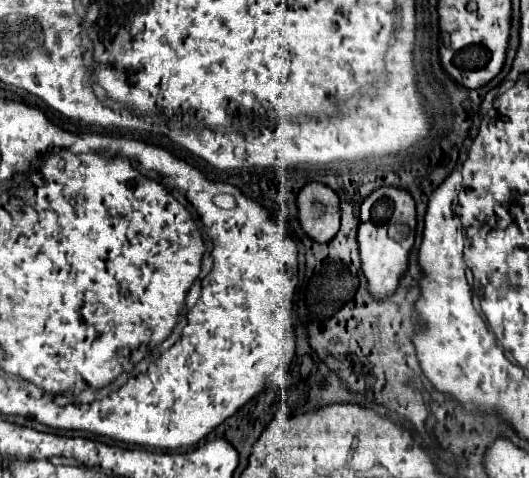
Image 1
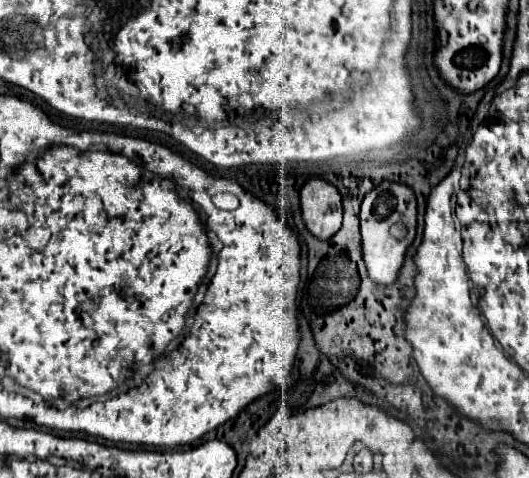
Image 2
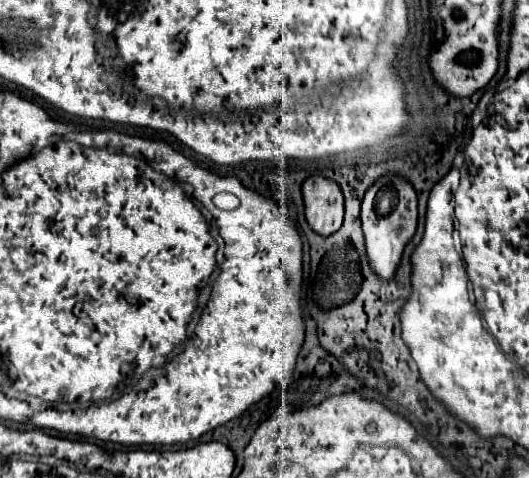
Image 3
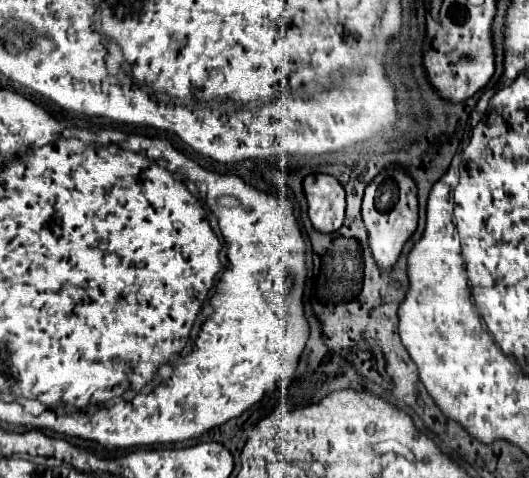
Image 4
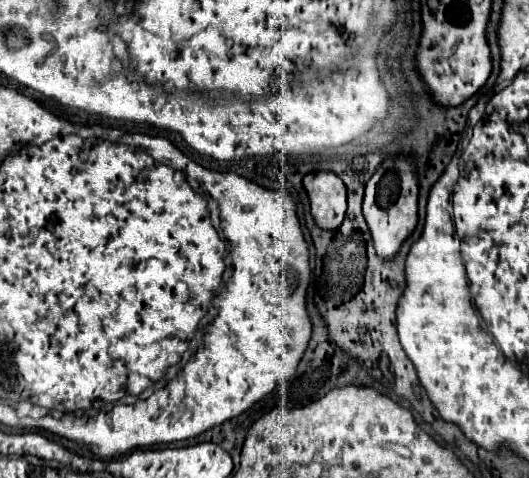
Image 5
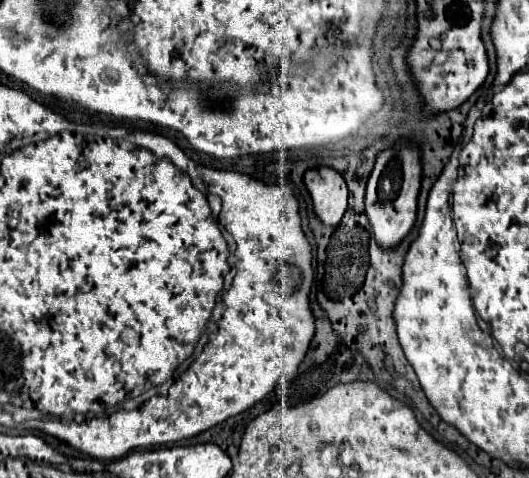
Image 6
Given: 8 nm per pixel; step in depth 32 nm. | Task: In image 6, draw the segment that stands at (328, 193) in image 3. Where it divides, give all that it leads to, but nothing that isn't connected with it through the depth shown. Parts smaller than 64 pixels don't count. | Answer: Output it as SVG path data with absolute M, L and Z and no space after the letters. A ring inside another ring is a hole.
M320 168L308 170L304 176L304 184L310 192L316 218L324 226L340 224L348 200L348 188L344 178L332 168Z

